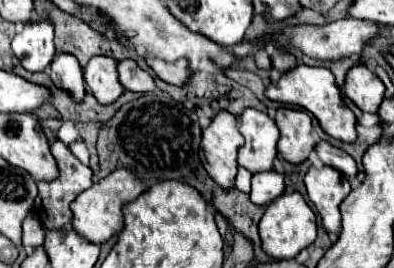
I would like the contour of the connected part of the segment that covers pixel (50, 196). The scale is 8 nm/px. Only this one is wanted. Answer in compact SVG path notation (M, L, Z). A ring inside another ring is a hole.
M53 140L51 142L51 154L55 156L57 160L57 166L59 166L59 178L53 180L53 182L39 182L39 198L41 198L41 204L43 204L43 212L39 212L41 216L41 222L47 230L61 230L65 226L69 226L73 214L71 214L71 208L69 204L83 192L87 190L93 182L93 172L89 166L85 166L77 156L71 154L69 146L65 146L61 140Z

